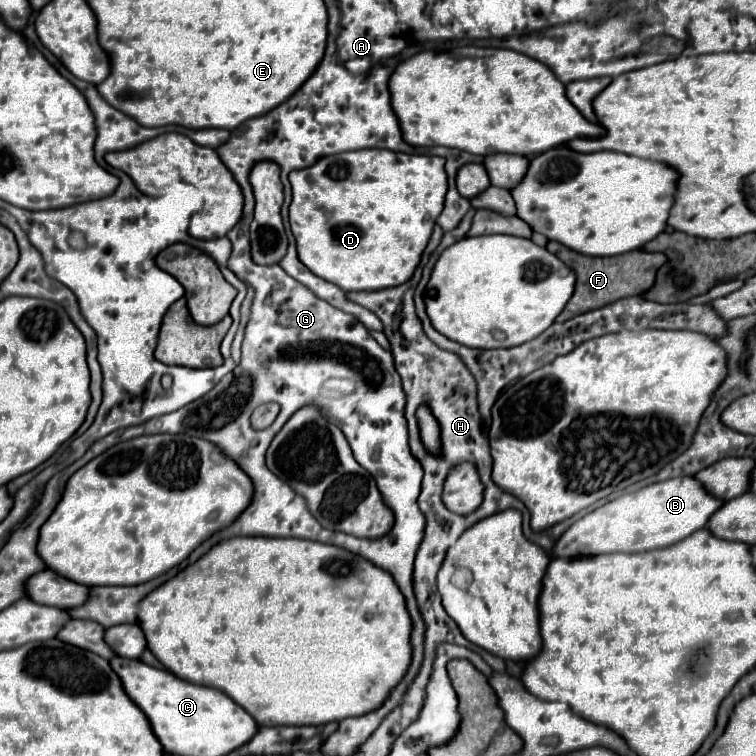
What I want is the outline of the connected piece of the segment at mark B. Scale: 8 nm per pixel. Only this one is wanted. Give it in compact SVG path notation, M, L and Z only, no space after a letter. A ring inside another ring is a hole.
M692 476L672 478L650 484L642 490L624 494L574 522L552 548L554 558L580 558L610 552L650 552L668 544L676 544L696 530L704 528L708 518L722 506L722 500L706 496Z

